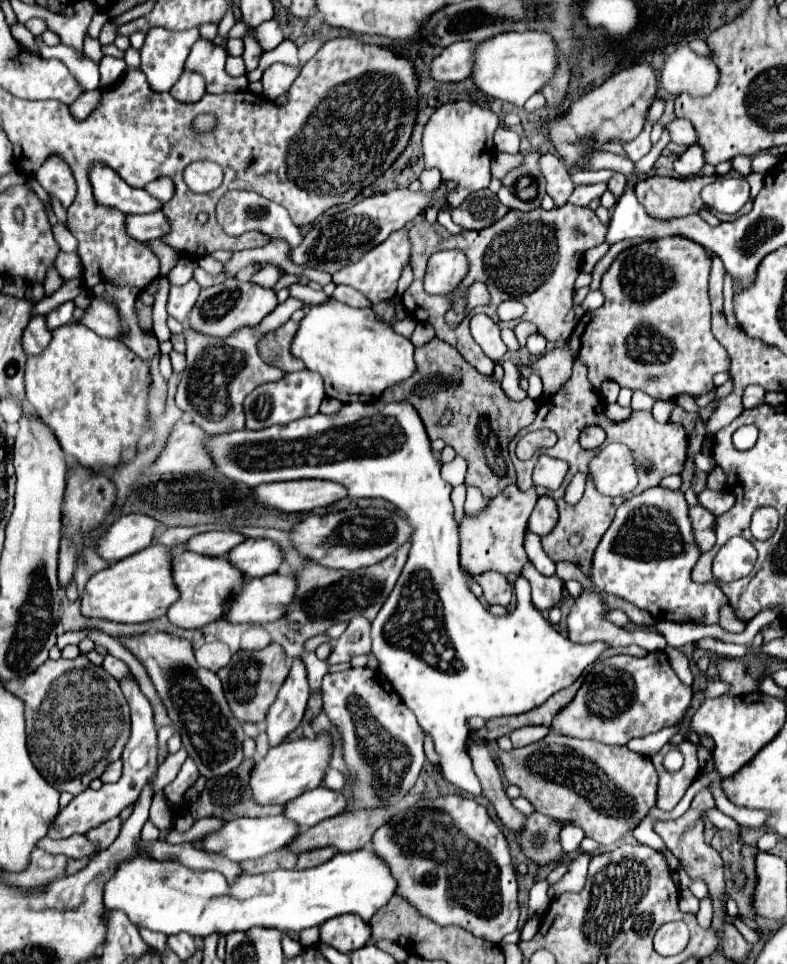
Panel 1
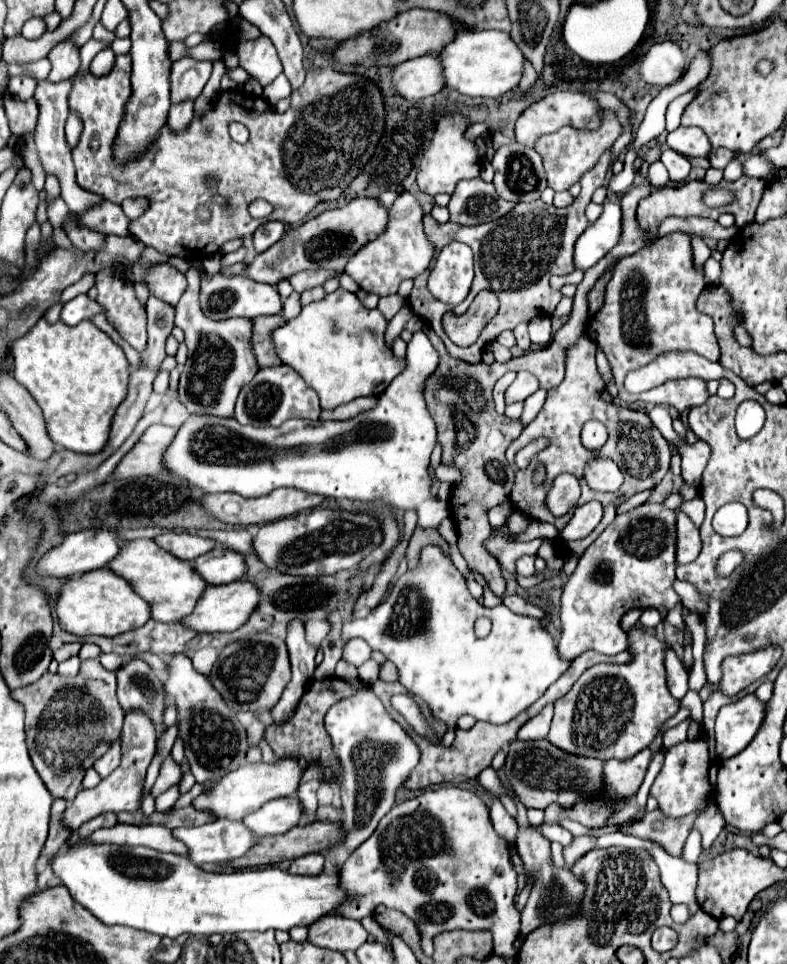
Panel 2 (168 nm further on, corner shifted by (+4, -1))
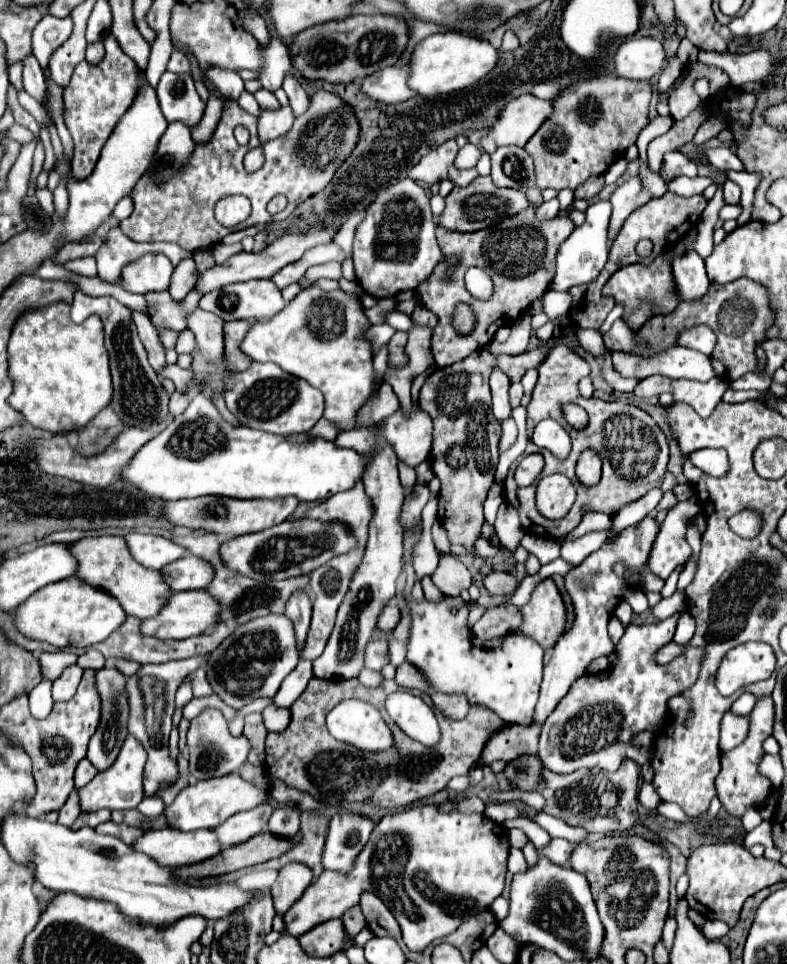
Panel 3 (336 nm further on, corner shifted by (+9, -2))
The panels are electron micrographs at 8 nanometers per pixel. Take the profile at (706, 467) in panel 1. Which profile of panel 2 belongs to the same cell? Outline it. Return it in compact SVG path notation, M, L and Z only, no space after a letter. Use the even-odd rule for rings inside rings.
M654 407L648 413L648 415L654 426L657 427L657 429L659 429L660 433L669 443L671 442L671 444L682 444L682 440L673 430L672 418L665 407Z

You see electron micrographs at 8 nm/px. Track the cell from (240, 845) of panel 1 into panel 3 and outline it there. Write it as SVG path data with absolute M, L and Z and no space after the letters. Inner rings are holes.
M150 829L134 839L132 849L148 855L158 865L176 869L210 859L222 851L218 839L208 829L198 833L174 833L174 829Z

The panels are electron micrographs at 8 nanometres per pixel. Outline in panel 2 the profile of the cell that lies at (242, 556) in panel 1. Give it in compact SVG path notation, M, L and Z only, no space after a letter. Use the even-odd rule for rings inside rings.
M219 546L195 558L193 566L209 584L229 584L241 580L247 574L245 556L237 550Z

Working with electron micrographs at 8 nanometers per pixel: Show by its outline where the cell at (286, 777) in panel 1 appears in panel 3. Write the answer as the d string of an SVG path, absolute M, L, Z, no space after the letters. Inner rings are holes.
M230 773L224 777L214 777L206 781L198 781L196 785L190 785L182 789L176 799L164 807L162 815L166 817L166 823L170 829L180 829L180 831L196 831L196 829L214 829L228 817L240 811L248 811L258 807L268 799L268 791L254 787L252 783L244 781L240 775Z

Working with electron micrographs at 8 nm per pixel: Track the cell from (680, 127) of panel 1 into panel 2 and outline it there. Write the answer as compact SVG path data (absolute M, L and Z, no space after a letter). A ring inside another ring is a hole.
M679 126L675 132L667 136L667 146L683 156L707 156L707 136L703 136L701 128Z

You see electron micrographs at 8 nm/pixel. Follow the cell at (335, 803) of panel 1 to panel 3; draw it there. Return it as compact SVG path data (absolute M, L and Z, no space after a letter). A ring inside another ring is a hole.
M268 803L258 805L250 811L236 813L234 817L226 819L222 825L218 825L214 829L214 833L218 837L218 843L226 849L226 847L232 847L236 843L242 843L242 841L250 839L258 831L266 829L270 815L272 815L272 807Z

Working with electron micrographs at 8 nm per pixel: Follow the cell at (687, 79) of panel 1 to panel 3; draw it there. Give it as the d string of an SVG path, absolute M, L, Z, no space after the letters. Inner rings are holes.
M626 37L614 53L614 67L626 79L652 79L664 67L664 47L654 37Z

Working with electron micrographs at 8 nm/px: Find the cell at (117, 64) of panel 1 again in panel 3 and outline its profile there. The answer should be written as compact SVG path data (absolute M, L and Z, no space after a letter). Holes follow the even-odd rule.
M102 41L90 43L88 49L86 49L86 61L88 61L88 63L98 63L98 59L102 59L102 53L104 53Z

